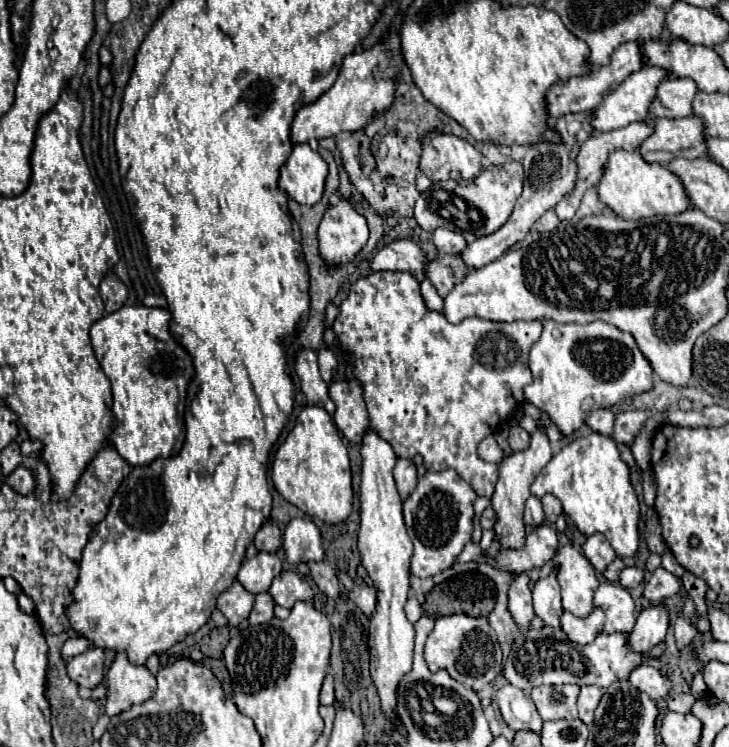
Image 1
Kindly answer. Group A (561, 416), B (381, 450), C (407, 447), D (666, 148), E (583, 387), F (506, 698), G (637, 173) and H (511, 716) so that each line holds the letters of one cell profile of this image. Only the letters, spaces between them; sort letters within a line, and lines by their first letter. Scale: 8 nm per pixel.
A E
B
C
D
F H
G

